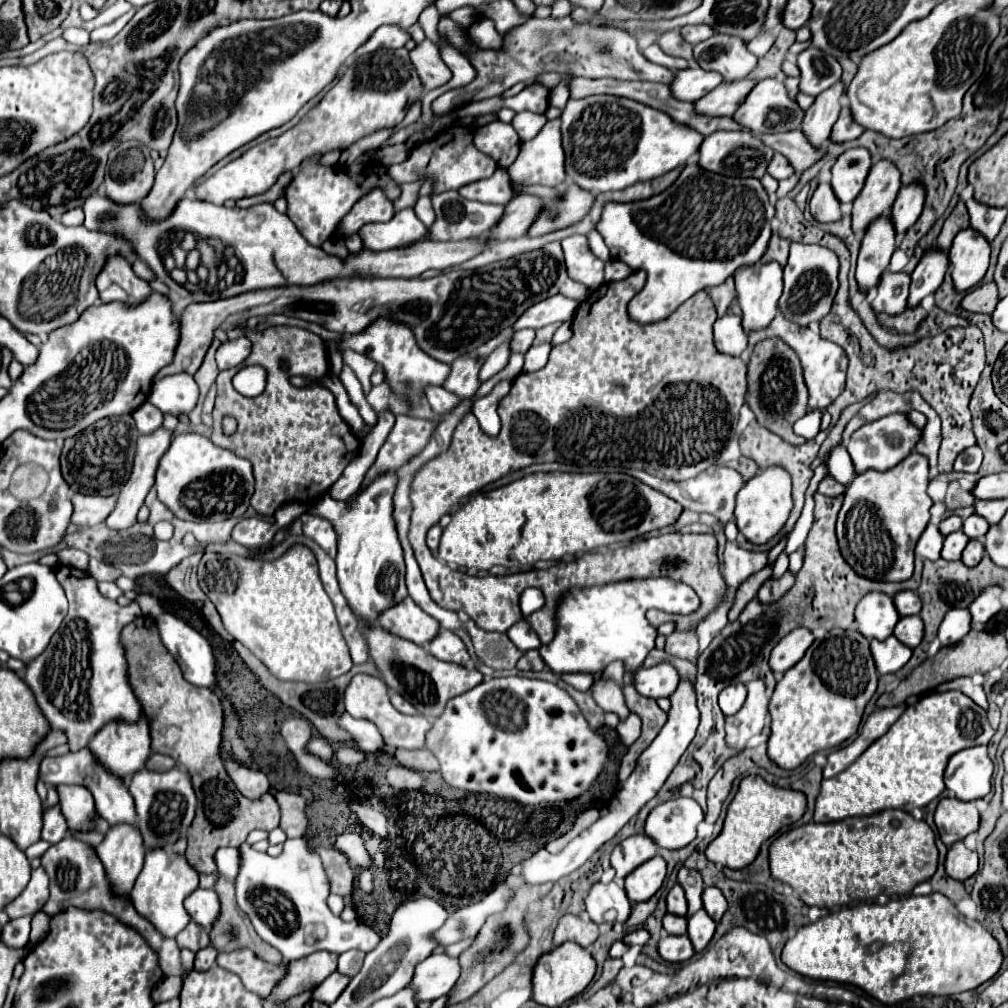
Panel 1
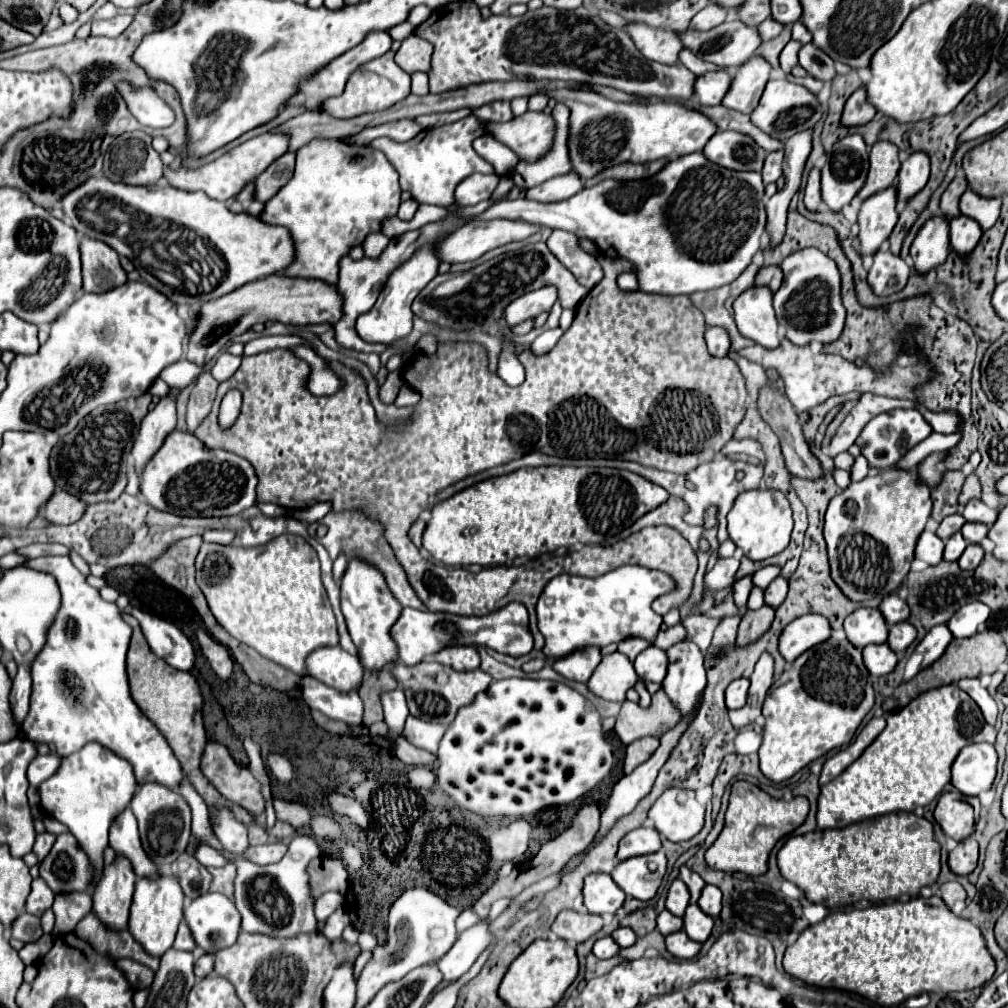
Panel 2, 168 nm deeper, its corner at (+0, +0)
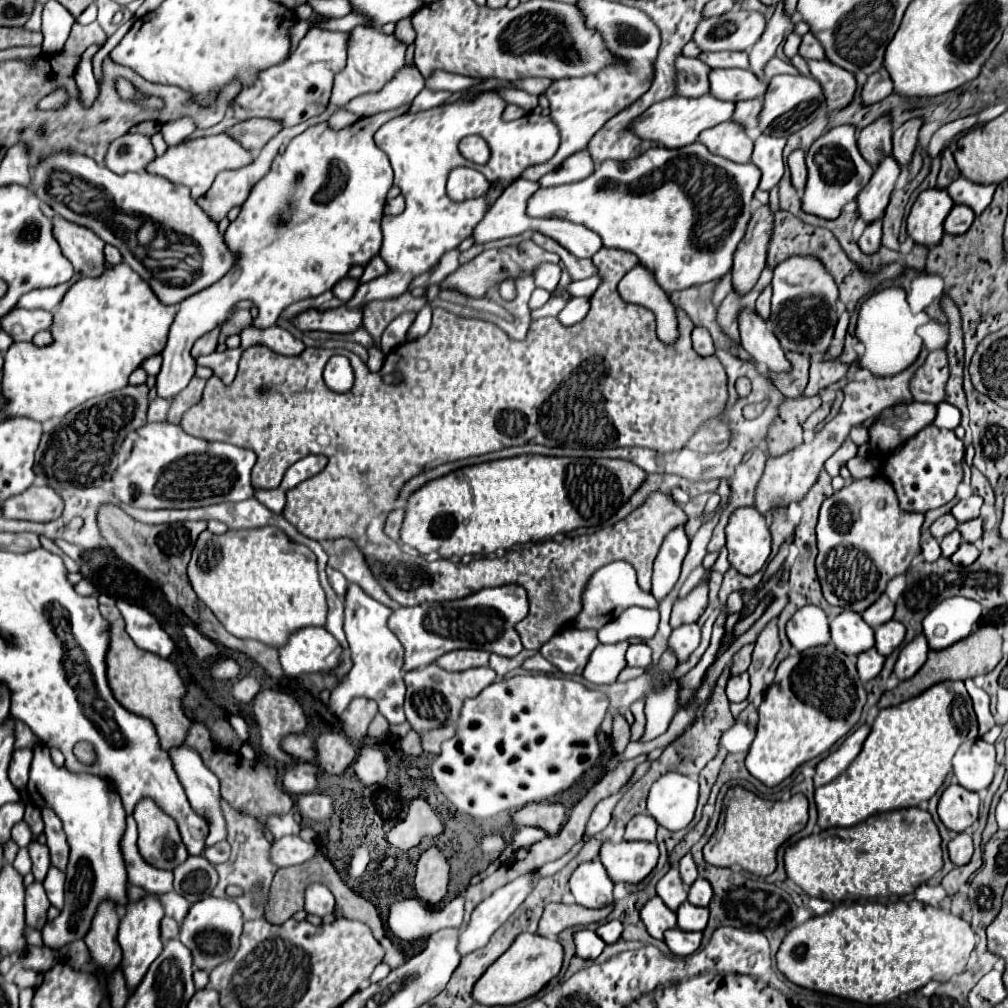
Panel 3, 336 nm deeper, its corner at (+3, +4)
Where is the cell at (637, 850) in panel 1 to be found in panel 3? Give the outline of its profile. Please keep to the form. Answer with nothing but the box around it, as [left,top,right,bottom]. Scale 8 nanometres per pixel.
[626,814,658,842]

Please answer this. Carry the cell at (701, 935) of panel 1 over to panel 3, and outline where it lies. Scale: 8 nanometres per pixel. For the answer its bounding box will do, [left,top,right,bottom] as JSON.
[678,902,708,932]

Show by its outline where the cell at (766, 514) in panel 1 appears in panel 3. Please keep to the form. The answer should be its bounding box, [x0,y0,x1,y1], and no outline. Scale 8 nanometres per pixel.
[726,506,770,576]

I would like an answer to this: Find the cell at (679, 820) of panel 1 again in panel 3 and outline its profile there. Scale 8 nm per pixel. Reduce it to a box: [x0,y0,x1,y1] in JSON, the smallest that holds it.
[648,772,698,830]

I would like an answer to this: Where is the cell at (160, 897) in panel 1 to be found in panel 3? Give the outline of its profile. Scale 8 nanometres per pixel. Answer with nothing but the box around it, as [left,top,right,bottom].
[118,896,164,992]

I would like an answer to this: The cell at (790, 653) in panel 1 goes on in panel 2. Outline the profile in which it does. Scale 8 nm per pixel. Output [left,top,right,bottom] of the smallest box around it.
[779,614,831,662]

